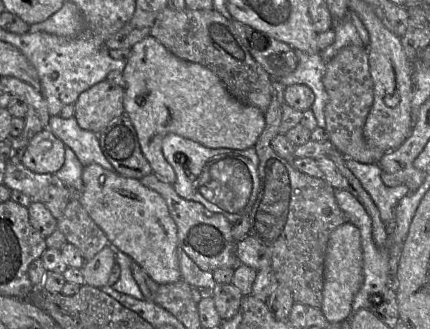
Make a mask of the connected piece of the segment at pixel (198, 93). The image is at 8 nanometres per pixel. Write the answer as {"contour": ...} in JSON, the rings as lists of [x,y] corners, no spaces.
{"contour":[[[150,35],[130,48],[122,75],[126,82],[124,115],[130,118],[153,173],[172,185],[176,173],[162,152],[162,141],[168,133],[208,148],[245,150],[254,147],[265,127],[265,116],[259,108],[237,100],[210,69],[176,57]]]}

